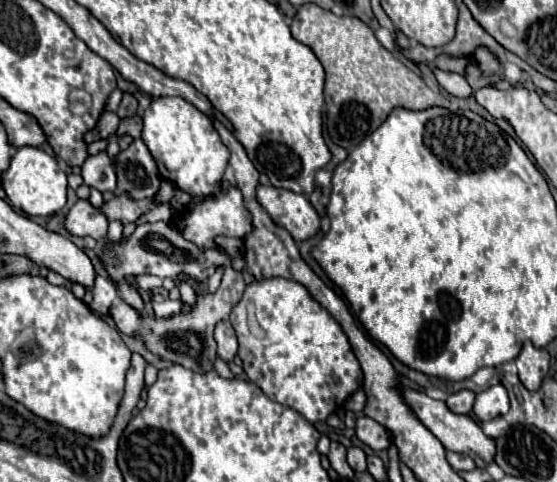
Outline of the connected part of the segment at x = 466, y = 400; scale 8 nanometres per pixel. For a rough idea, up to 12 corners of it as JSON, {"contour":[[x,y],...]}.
{"contour":[[459,390],[445,404],[455,414],[469,414],[475,394]]}

